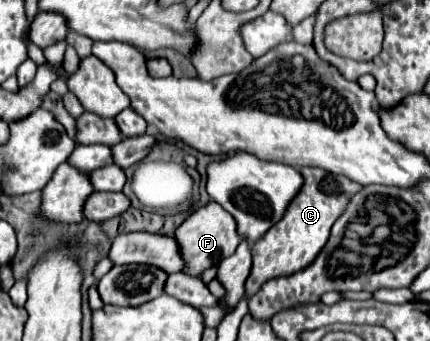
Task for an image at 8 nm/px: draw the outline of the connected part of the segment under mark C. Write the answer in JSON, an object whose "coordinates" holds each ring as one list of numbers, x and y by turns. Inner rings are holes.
{"coordinates":[[300,168,300,174,304,178,304,184,296,194,296,198,290,202,284,218,278,224,274,224,260,242,252,246,254,264,246,280,248,296,256,294,260,286,270,278,294,274,306,268,326,244,330,236,330,228,336,222,336,218,346,210,350,198,362,188,358,182,352,182,346,176,336,176,320,168]]}

